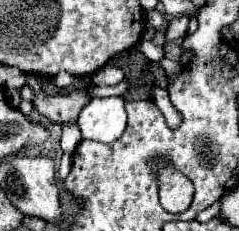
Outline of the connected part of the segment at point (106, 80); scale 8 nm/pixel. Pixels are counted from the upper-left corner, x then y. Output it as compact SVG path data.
M106 64L100 72L92 74L92 82L96 86L114 86L114 84L118 84L122 80L124 80L124 72L120 68L116 68L116 66L110 66L110 64Z

